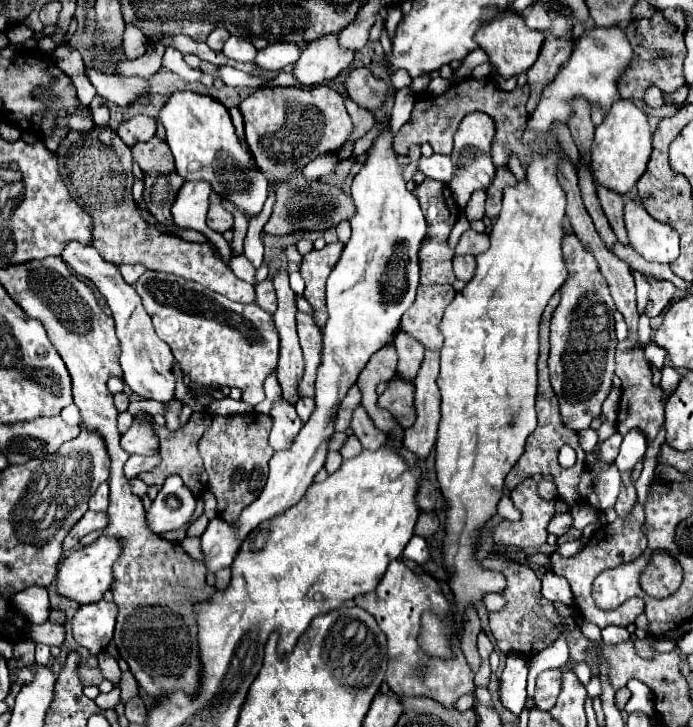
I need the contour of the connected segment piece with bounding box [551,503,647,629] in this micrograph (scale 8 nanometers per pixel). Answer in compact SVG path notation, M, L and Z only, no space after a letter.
M635 503L633 509L631 509L631 513L629 513L625 519L615 519L613 523L609 523L609 525L601 527L599 531L595 531L593 537L585 543L585 547L583 547L577 555L573 555L573 557L569 557L569 559L563 559L563 557L557 555L557 553L551 555L553 573L555 573L555 575L561 575L561 577L565 577L565 579L569 581L571 591L573 591L573 597L575 597L575 605L577 605L579 613L581 613L583 617L587 617L589 621L593 621L595 625L599 625L601 629L607 627L607 625L627 627L627 625L631 625L631 623L637 619L637 615L641 615L643 609L645 609L643 599L637 599L637 597L625 601L625 603L623 603L621 607L617 607L615 611L601 611L601 609L597 609L597 607L593 605L593 601L591 601L591 581L593 581L601 571L619 567L619 565L623 565L623 563L629 563L629 561L633 561L637 555L641 555L641 553L645 551L647 539L645 539L645 533L643 533L643 521L645 521L643 507L641 507L641 503Z

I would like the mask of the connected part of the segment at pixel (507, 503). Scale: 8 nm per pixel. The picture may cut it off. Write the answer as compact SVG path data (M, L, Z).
M507 495L501 497L497 511L499 511L499 515L501 515L503 519L507 519L507 521L519 521L519 519L521 519L521 511L517 511L517 509L513 507L513 503L511 503L511 499L509 499Z

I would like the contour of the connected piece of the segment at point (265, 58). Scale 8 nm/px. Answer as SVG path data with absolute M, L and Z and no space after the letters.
M273 43L261 51L257 51L255 65L261 71L279 71L289 63L295 63L299 59L299 47L293 43Z

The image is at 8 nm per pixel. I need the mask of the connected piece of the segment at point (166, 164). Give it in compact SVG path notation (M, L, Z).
M155 135L145 143L133 145L131 151L133 151L133 159L141 165L141 171L145 173L143 197L147 209L159 223L173 227L169 209L171 209L171 201L175 199L185 179L181 179L175 171L169 145Z

